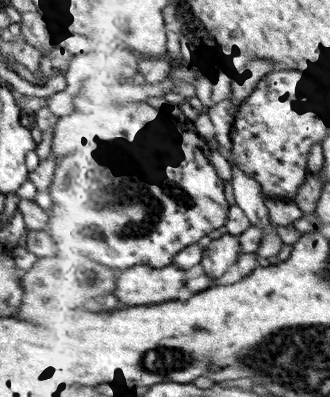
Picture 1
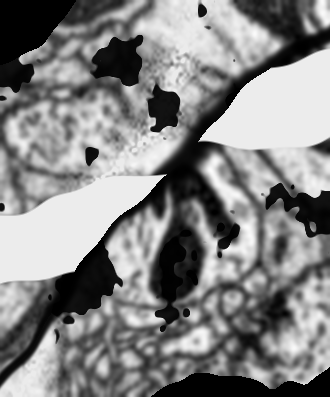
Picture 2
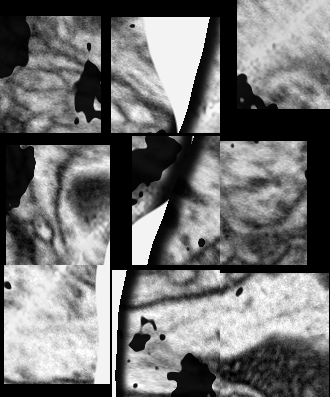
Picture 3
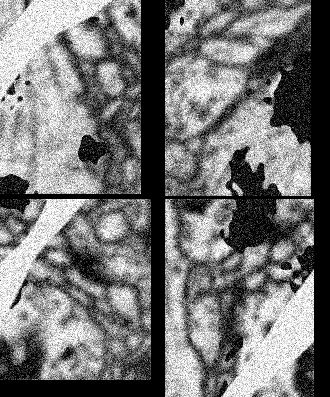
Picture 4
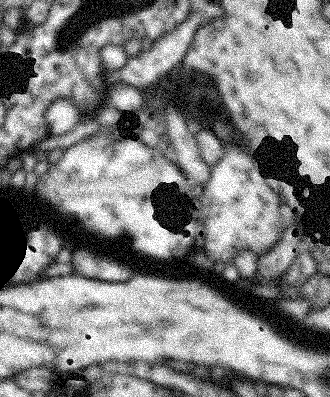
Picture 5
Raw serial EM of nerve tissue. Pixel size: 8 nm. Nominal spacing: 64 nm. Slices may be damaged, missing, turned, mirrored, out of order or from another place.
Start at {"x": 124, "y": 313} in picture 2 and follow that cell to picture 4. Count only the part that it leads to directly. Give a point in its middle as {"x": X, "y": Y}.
{"x": 40, "y": 268}

